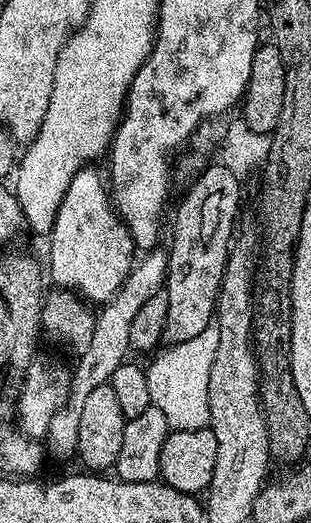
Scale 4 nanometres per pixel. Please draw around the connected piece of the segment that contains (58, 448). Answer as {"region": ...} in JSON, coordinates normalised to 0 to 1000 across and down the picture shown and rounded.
{"region":[[[505,472],[466,482],[453,491],[463,493],[453,499],[447,493],[428,505],[424,516],[412,520],[412,530],[392,541],[386,554],[363,564],[357,576],[325,589],[334,593],[305,608],[289,656],[254,677],[257,692],[248,694],[244,707],[225,713],[219,765],[174,793],[174,801],[161,801],[148,849],[154,849],[158,862],[180,874],[219,874],[244,866],[257,788],[277,771],[277,755],[289,755],[289,748],[302,748],[302,740],[328,740],[357,730],[367,709],[379,709],[379,702],[395,698],[415,681],[418,618],[431,618],[431,602],[444,602],[444,595],[457,595],[457,583],[476,572],[531,551],[540,528],[537,482],[524,474]]]}

